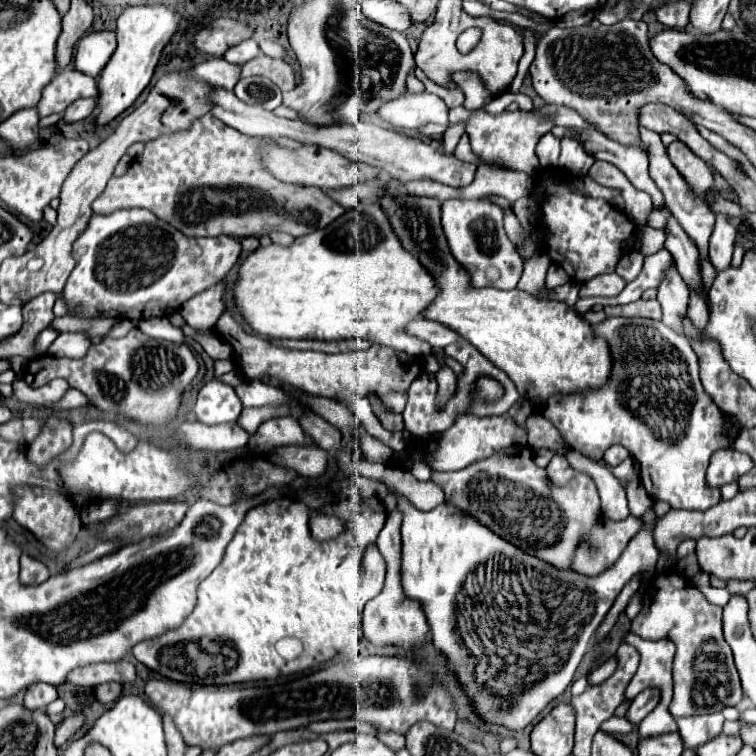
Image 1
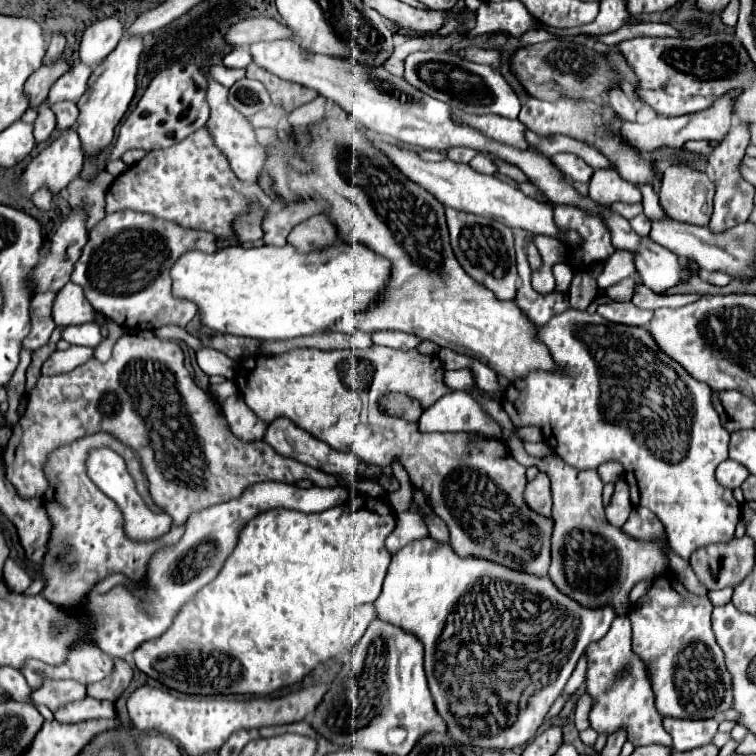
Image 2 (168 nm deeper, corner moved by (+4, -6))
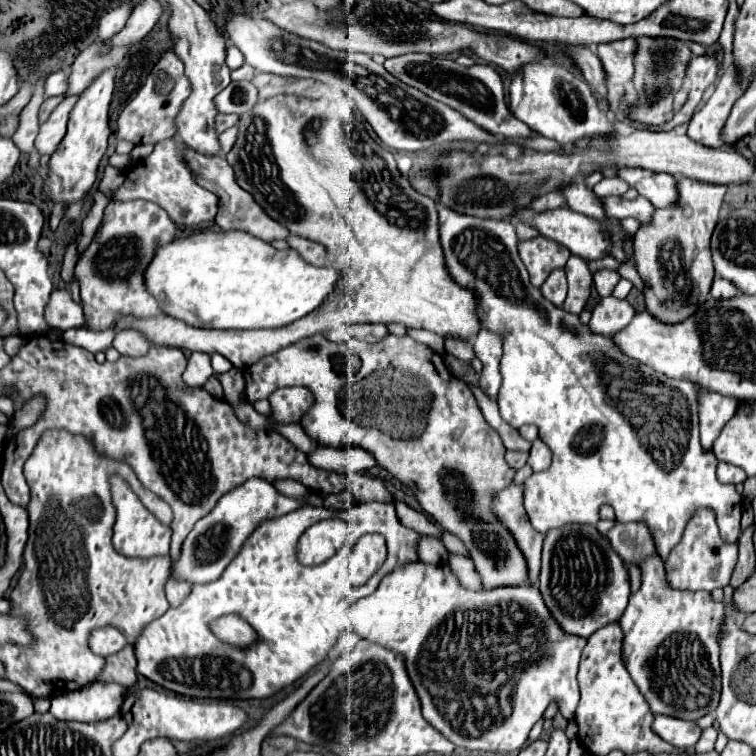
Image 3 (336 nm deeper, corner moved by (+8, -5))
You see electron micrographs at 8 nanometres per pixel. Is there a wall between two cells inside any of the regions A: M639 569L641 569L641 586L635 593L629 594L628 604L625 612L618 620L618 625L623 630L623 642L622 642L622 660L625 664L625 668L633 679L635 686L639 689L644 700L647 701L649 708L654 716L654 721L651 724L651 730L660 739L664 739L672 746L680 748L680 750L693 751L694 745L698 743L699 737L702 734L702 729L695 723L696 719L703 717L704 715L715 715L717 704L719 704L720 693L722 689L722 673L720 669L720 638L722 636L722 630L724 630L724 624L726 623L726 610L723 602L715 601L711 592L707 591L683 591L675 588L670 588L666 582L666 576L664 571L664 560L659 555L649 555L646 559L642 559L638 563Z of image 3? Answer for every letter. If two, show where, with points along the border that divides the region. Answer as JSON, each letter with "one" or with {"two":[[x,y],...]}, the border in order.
{"A":{"two":[[654,716],[666,714],[694,722]]}}

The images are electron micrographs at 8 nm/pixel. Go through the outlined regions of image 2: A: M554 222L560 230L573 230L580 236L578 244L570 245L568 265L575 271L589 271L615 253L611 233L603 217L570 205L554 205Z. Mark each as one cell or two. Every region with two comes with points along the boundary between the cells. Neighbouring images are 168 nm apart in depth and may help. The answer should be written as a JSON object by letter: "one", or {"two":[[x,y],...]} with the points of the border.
{"A":"one"}

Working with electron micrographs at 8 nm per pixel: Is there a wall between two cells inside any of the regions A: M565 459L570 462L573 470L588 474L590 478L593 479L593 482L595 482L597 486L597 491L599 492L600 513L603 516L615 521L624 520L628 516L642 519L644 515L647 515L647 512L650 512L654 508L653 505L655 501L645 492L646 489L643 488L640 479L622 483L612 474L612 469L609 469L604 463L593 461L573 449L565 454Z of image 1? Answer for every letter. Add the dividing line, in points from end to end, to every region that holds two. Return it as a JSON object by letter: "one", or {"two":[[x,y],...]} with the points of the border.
{"A":{"two":[[624,483],[623,486],[630,515]]}}

